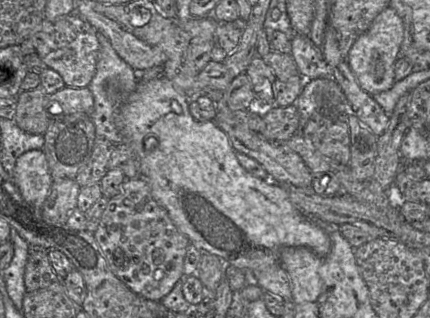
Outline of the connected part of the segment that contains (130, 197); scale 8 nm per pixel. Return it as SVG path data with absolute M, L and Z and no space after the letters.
M144 178L124 181L120 192L109 200L93 235L112 272L145 299L160 302L184 276L184 257L190 241L152 197Z

